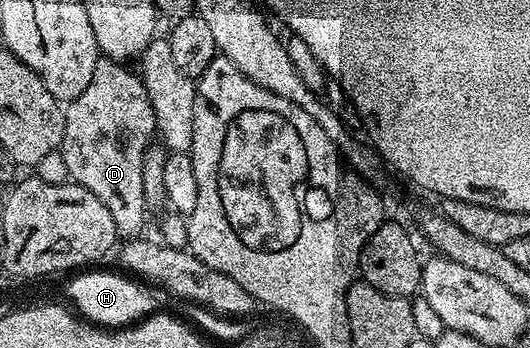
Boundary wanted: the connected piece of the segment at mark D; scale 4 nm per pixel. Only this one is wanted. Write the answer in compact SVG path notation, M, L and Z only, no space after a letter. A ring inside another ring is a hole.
M99 58L96 62L96 70L92 70L92 82L88 82L84 94L80 94L75 100L65 105L66 121L64 122L64 138L62 139L61 154L64 163L68 166L70 180L75 184L84 186L112 214L112 222L116 222L119 233L123 237L130 238L142 228L146 220L148 205L144 198L144 174L142 163L144 162L144 150L151 143L155 135L155 116L152 102L149 101L148 90L137 71L129 72L125 63L109 58Z

